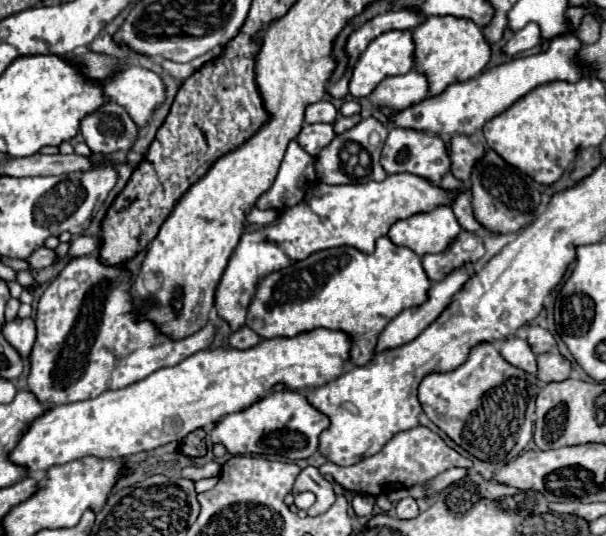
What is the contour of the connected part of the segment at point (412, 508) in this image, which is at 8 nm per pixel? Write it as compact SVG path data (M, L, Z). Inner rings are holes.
M404 498L404 500L400 500L400 502L396 504L396 516L398 516L398 518L404 518L404 520L416 518L416 516L418 516L418 504L416 504L416 500L414 500L414 498Z

